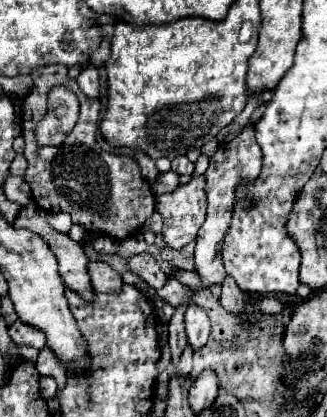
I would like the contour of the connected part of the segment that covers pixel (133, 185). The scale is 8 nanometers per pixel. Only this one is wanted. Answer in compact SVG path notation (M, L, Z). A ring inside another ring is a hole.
M46 64L32 70L32 90L24 100L22 136L26 140L24 156L28 170L24 180L30 184L34 202L46 212L68 212L74 224L80 224L92 234L108 234L118 240L136 236L144 222L152 216L156 196L150 184L142 178L138 164L128 156L116 156L100 150L96 144L96 128L100 116L100 102L84 96L76 80L68 78L68 68L62 64ZM54 84L64 84L74 90L80 100L80 120L68 134L62 146L38 148L34 140L36 124L46 116L46 96Z

